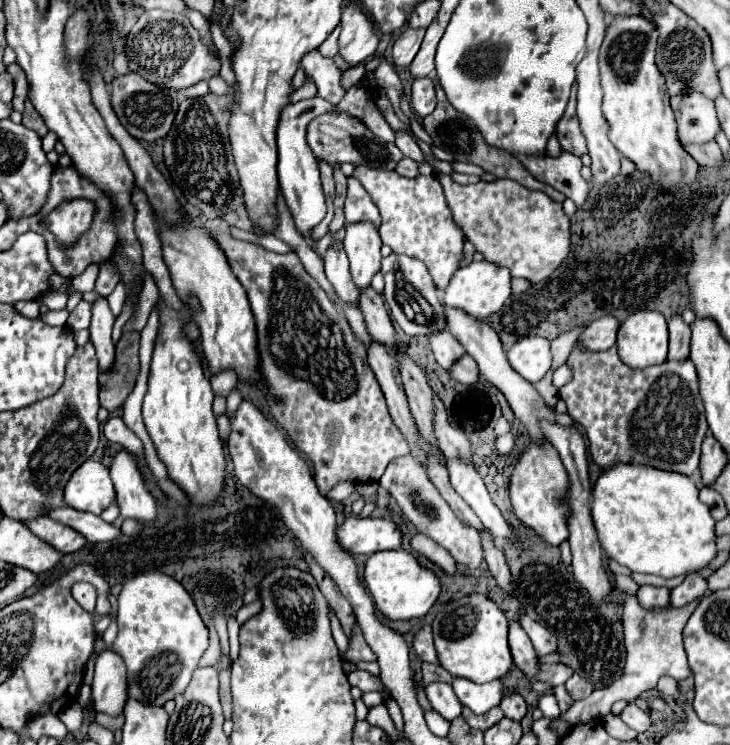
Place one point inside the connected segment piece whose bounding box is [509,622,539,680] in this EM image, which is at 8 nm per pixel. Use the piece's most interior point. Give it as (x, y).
(524, 656)

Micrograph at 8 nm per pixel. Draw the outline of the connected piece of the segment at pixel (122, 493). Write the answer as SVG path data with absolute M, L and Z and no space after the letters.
M123 448L113 456L109 464L109 474L121 508L121 516L118 516L112 524L120 528L125 518L153 520L157 514L155 498L149 486L143 482L137 462L129 450Z

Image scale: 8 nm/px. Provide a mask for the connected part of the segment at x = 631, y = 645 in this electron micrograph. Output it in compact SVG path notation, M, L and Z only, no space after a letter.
M625 594L625 606L623 606L623 628L625 628L625 650L627 650L627 660L625 660L625 672L619 680L613 684L605 686L605 690L593 690L593 694L585 700L573 702L573 706L567 712L561 712L561 720L569 724L587 724L591 720L601 718L603 714L611 712L611 706L617 700L635 700L647 690L657 688L657 680L667 674L675 680L685 680L691 676L687 656L683 650L683 640L681 640L681 630L695 610L699 600L683 606L683 608L665 608L665 610L643 610L637 602L635 596Z

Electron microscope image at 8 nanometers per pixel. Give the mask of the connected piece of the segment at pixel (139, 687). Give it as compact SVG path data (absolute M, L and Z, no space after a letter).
M145 572L127 580L119 594L117 626L117 638L110 645L96 639L94 654L97 657L111 649L123 658L129 678L129 696L143 704L163 706L187 688L191 674L207 650L209 632L191 596L175 578L161 572Z

